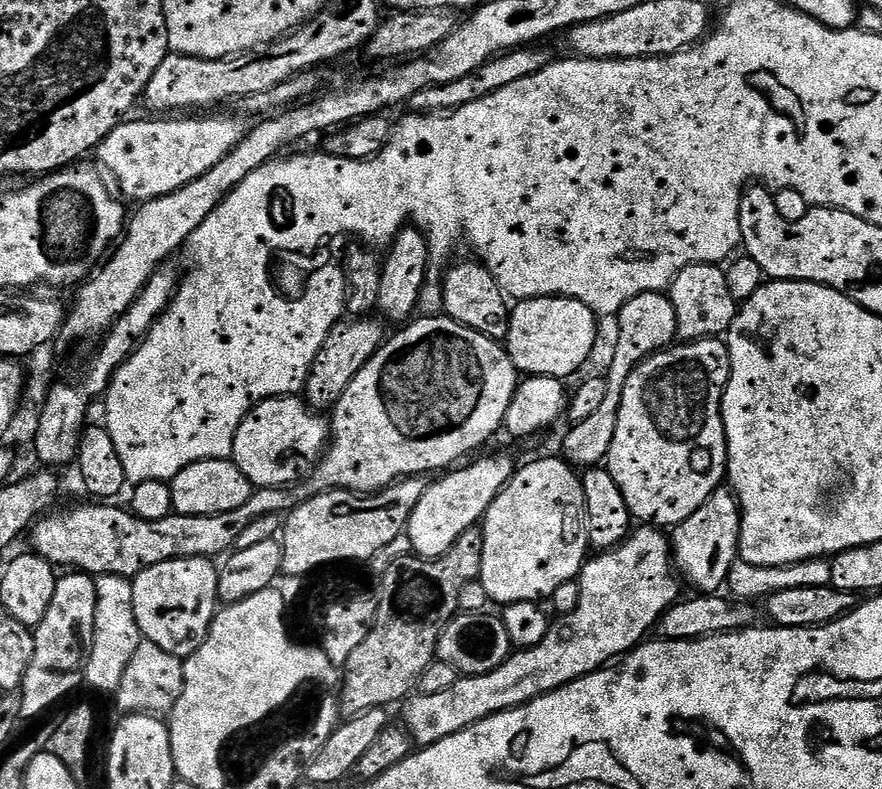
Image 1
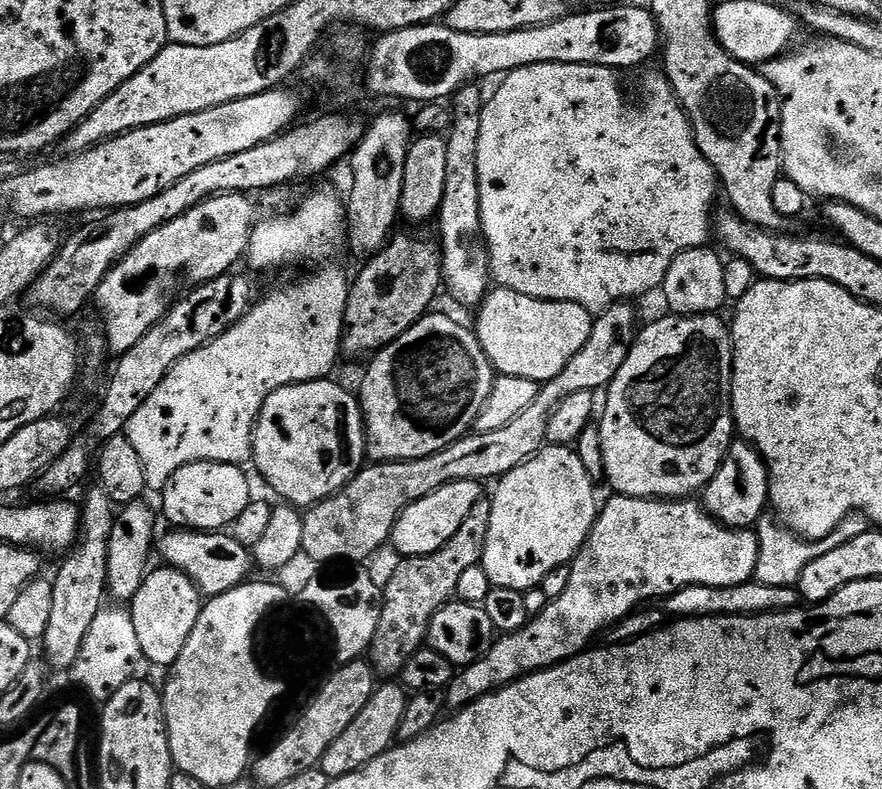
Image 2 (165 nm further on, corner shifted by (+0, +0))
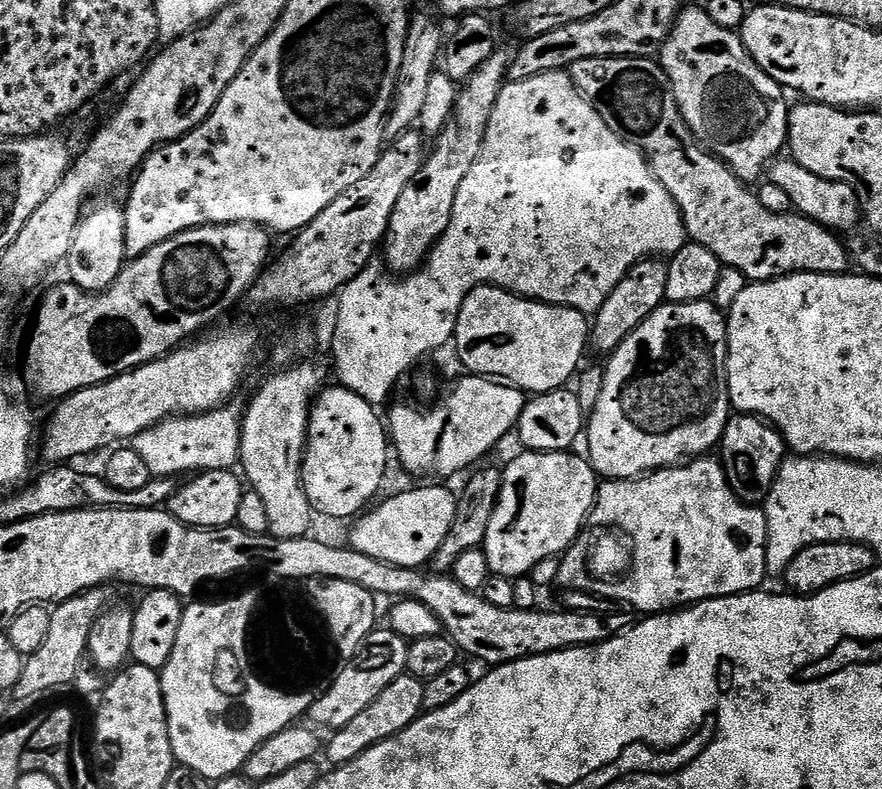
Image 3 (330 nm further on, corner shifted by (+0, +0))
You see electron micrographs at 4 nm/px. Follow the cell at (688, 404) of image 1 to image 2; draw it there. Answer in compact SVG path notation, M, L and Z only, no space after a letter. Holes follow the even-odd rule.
M664 314L661 320L639 329L638 335L628 352L626 362L622 362L622 370L612 379L606 389L608 397L602 400L604 417L598 420L600 437L602 438L602 458L607 483L612 483L611 491L621 496L633 496L643 500L679 500L699 493L718 474L728 453L728 447L734 439L734 421L732 419L732 337L727 323L720 321L719 315L710 316L677 316Z

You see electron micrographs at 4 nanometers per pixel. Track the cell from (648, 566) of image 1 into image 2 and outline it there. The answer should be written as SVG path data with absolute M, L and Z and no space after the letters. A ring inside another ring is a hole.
M619 494L609 495L609 500L603 501L602 507L599 509L596 517L596 525L590 530L590 534L586 538L586 542L580 548L580 552L576 555L576 559L570 565L570 583L567 584L566 590L562 590L562 594L558 594L556 600L550 600L546 606L546 610L542 610L542 614L531 617L528 623L521 629L514 630L513 633L506 633L499 638L493 639L491 650L482 658L478 658L478 662L469 664L467 668L457 671L452 677L452 681L448 683L446 689L446 704L452 707L452 710L465 708L467 704L473 704L475 700L480 700L484 696L488 696L491 692L497 692L499 688L504 688L508 684L512 684L515 680L522 676L529 676L535 672L541 672L547 668L552 668L556 664L561 664L567 660L574 659L575 656L582 652L589 651L592 639L596 635L607 633L612 625L617 624L622 618L626 618L631 612L637 611L641 606L647 605L657 596L663 598L674 594L678 590L682 590L686 586L738 586L745 584L747 580L753 579L756 575L756 567L758 566L758 538L755 531L741 530L738 528L728 528L724 524L719 524L713 516L708 515L704 511L703 503L697 502L692 498L681 498L679 500L643 500L642 498L634 498L633 496L621 496Z

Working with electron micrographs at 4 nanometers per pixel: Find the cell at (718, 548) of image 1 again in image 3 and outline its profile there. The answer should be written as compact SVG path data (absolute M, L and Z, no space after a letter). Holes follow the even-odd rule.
M733 415L720 439L718 459L724 466L724 477L738 499L749 506L760 506L768 497L768 492L776 481L776 472L786 459L784 437L768 421L761 420L758 416Z

